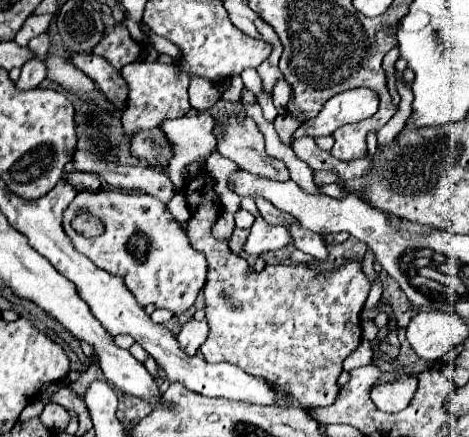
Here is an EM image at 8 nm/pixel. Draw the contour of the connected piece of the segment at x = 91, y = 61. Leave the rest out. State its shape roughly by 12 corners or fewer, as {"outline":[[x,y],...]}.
{"outline":[[92,53],[68,59],[94,79],[116,105],[128,99],[128,85],[118,71]]}

